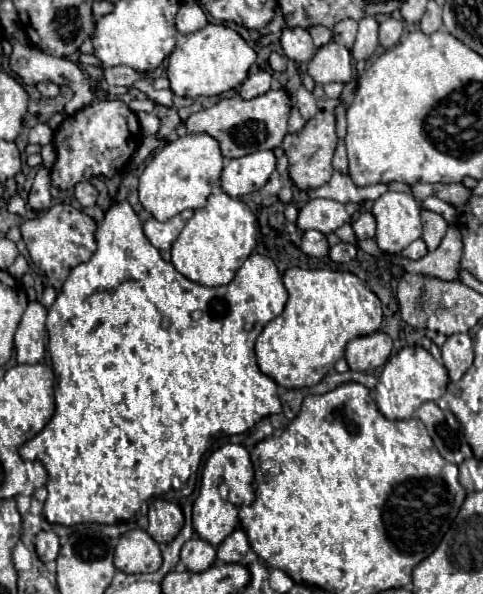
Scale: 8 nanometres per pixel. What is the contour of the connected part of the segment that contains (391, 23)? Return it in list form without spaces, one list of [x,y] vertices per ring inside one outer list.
[[[392,16],[380,20],[380,36],[378,36],[378,40],[380,40],[380,44],[384,48],[392,48],[394,44],[398,44],[400,36],[402,36],[402,22],[400,20],[396,20]]]

